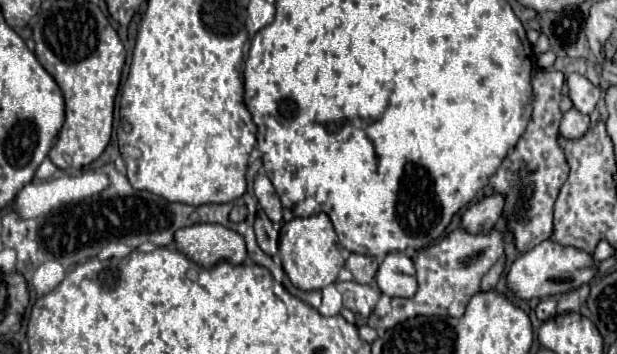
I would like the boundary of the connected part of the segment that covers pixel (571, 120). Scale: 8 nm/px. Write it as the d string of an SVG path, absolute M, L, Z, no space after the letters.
M570 108L570 110L562 116L560 134L562 134L564 138L574 140L574 138L584 136L584 134L586 134L586 130L588 130L588 126L590 126L590 118L588 118L586 114L578 112L576 108Z

